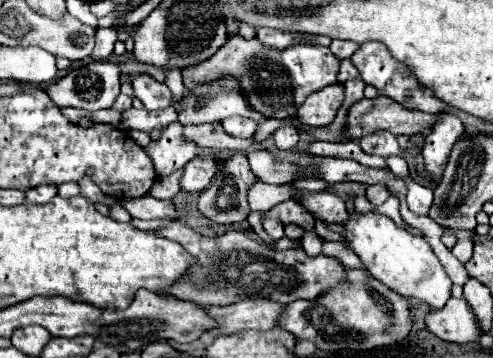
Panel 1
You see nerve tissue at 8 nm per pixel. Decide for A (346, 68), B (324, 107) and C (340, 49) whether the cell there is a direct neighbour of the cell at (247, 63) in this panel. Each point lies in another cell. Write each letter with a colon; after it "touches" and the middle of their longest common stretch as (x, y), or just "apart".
A: touches (337, 70)
B: touches (313, 93)
C: touches (333, 53)

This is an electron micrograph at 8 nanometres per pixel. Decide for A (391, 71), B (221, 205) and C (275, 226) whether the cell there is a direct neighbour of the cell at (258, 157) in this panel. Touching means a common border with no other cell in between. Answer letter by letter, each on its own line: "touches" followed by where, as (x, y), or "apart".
A: apart
B: touches (250, 166)
C: apart

